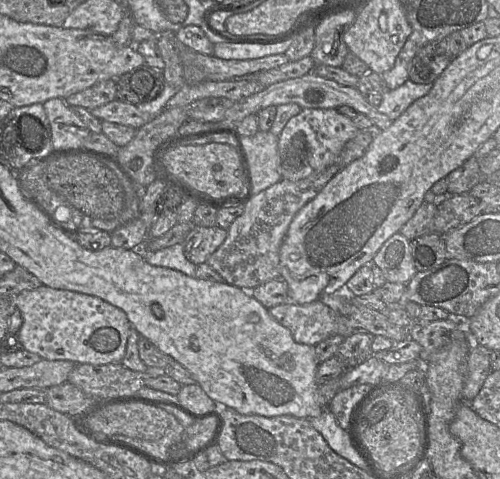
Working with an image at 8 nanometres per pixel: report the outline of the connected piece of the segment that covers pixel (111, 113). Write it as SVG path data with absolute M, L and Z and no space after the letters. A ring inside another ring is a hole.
M118 99L89 111L101 121L131 126L135 129L139 129L155 118L149 113L140 111L136 105Z

